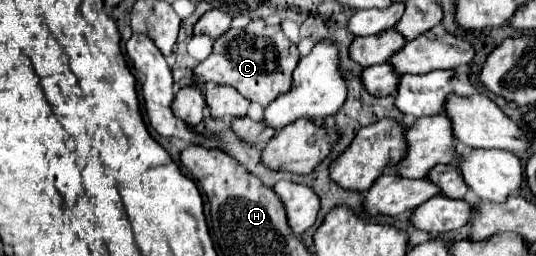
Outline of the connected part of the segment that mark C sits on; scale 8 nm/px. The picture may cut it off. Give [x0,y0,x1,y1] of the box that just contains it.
[193,21,299,107]

